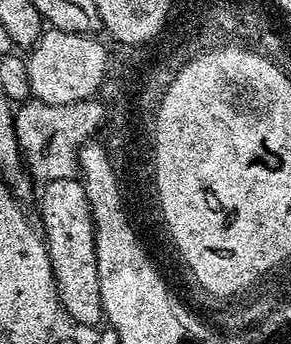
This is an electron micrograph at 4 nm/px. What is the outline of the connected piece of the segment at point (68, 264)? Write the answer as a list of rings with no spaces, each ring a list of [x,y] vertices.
[[[81,178],[57,179],[45,184],[42,191],[42,223],[40,231],[46,241],[46,252],[54,270],[54,283],[58,286],[58,302],[78,323],[90,327],[102,323],[100,273],[96,265],[94,219],[90,215],[90,202]]]

